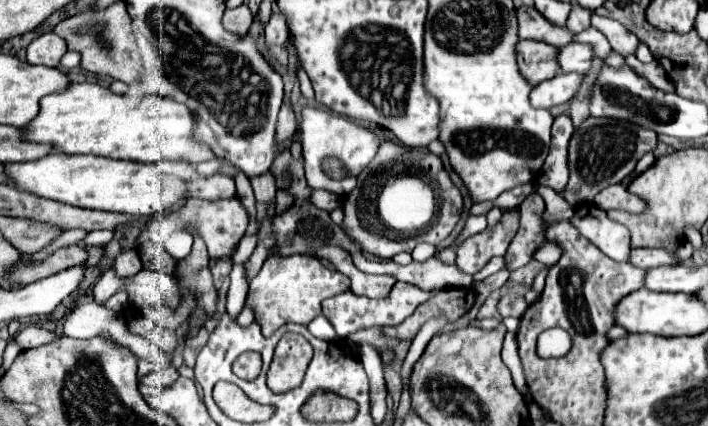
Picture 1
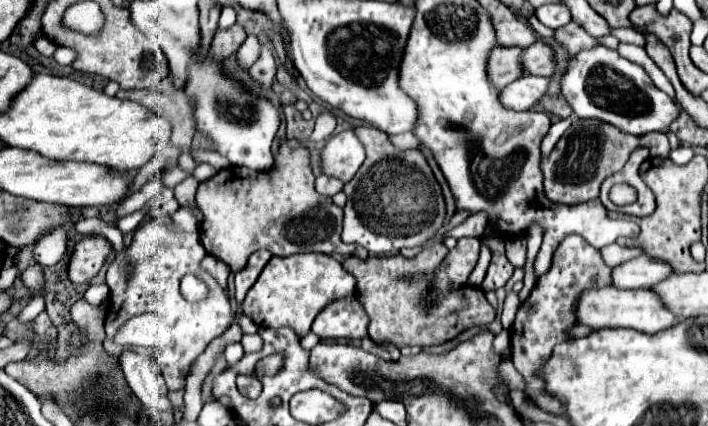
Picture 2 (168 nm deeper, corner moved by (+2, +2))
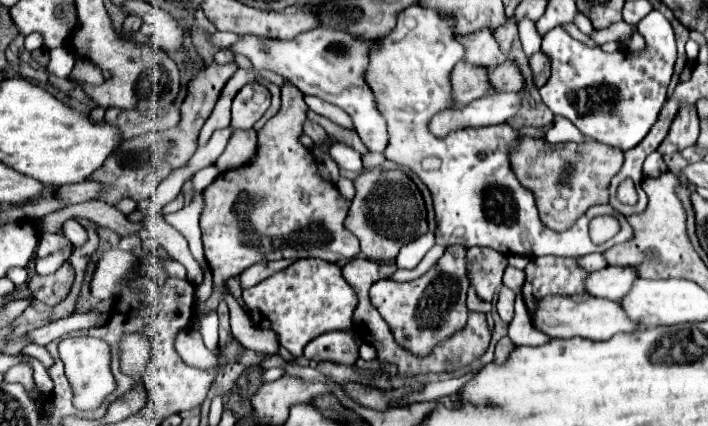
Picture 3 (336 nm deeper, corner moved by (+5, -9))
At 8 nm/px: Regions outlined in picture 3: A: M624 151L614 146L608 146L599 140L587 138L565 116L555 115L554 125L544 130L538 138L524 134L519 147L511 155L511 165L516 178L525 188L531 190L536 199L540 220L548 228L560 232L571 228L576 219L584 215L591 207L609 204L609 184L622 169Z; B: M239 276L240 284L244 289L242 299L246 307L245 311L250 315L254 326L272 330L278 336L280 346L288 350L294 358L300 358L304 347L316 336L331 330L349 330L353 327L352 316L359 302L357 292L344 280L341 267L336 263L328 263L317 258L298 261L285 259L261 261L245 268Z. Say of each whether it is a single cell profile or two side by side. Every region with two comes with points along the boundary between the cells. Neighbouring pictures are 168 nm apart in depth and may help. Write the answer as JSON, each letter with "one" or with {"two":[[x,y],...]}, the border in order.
{"A":{"two":[[542,135],[542,138],[551,144],[587,139]]},"B":{"two":[[292,263],[268,277],[244,289]]}}

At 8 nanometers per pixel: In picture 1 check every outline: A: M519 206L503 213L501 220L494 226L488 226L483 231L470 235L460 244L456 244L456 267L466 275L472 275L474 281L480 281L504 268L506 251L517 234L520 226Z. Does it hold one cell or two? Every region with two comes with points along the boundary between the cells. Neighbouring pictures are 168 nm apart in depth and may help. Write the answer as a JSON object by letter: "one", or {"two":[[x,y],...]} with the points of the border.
{"A":{"two":[[503,256],[493,256],[474,276]]}}

